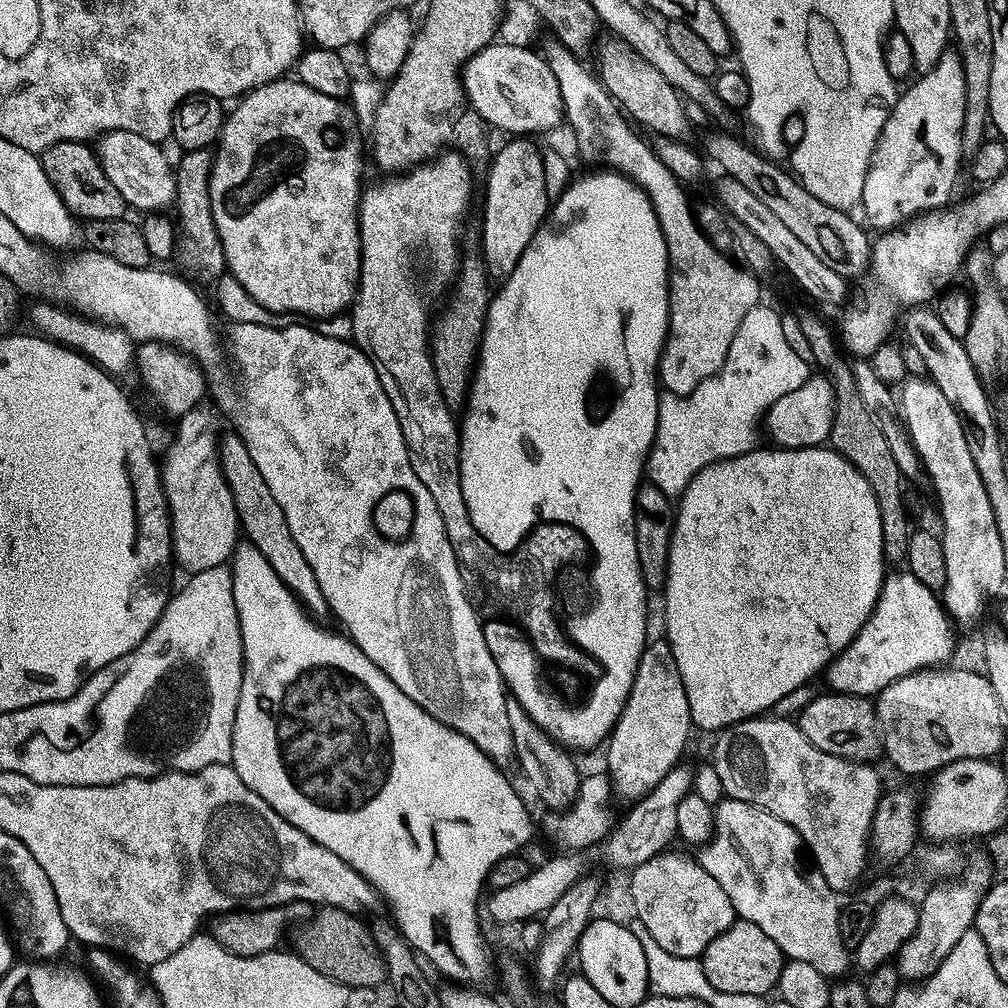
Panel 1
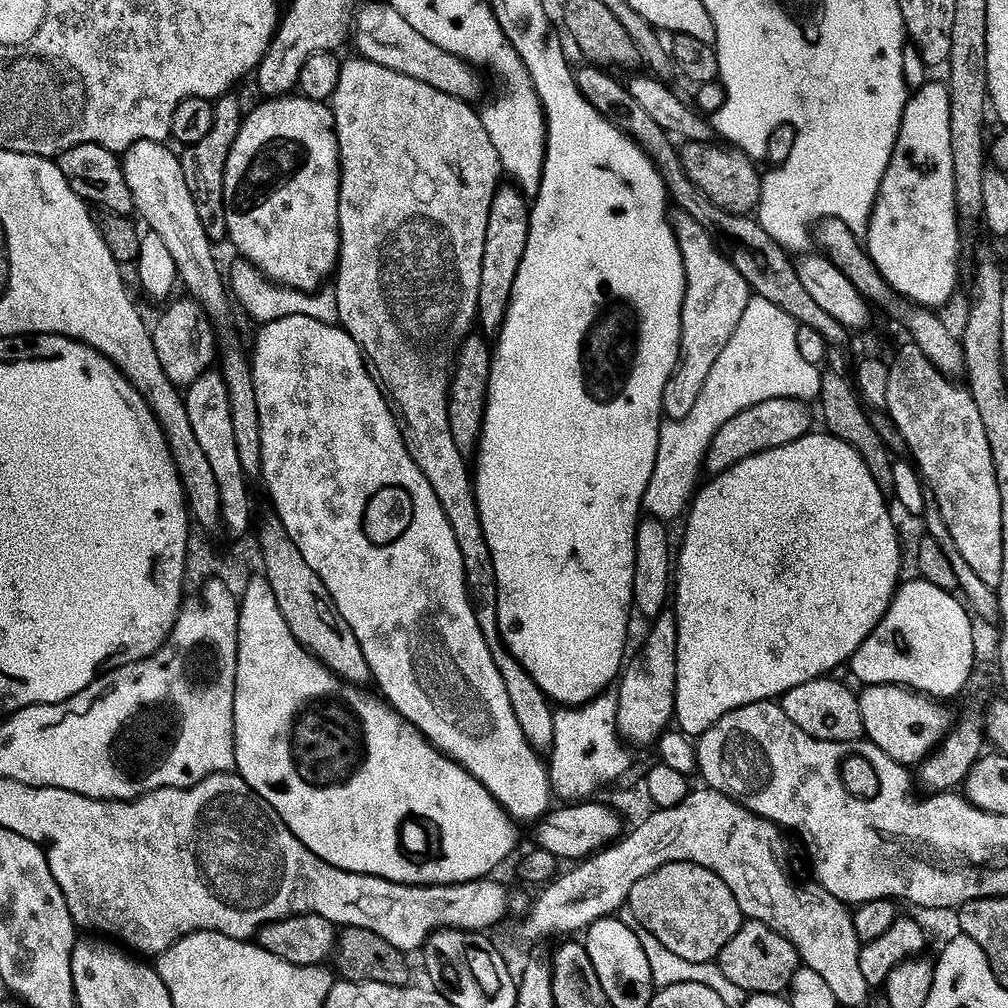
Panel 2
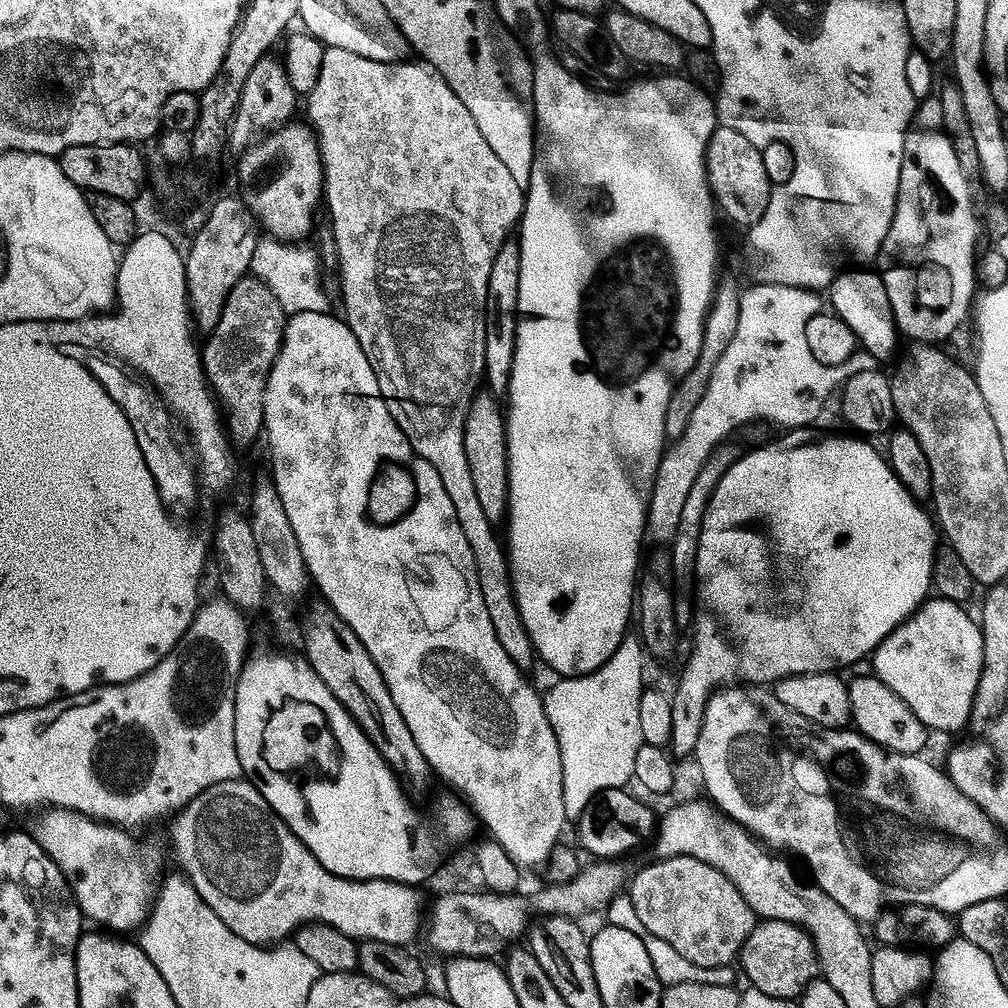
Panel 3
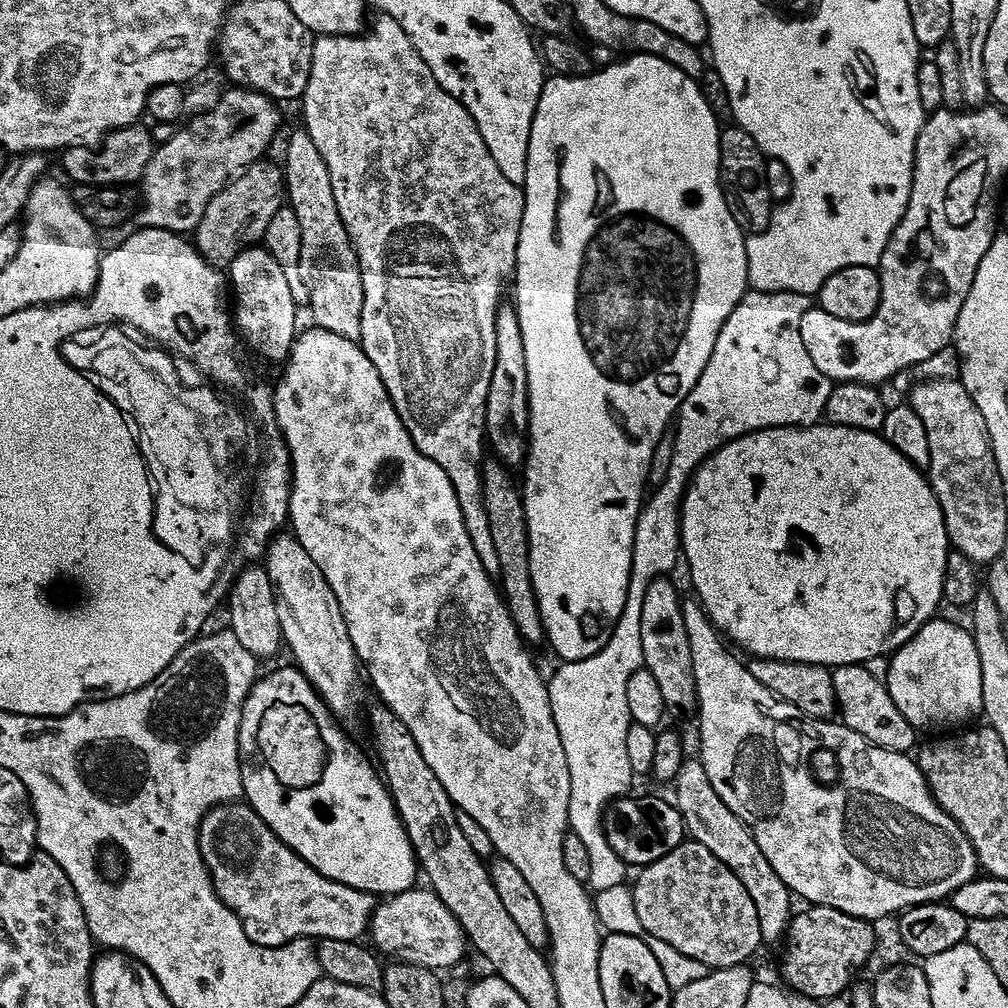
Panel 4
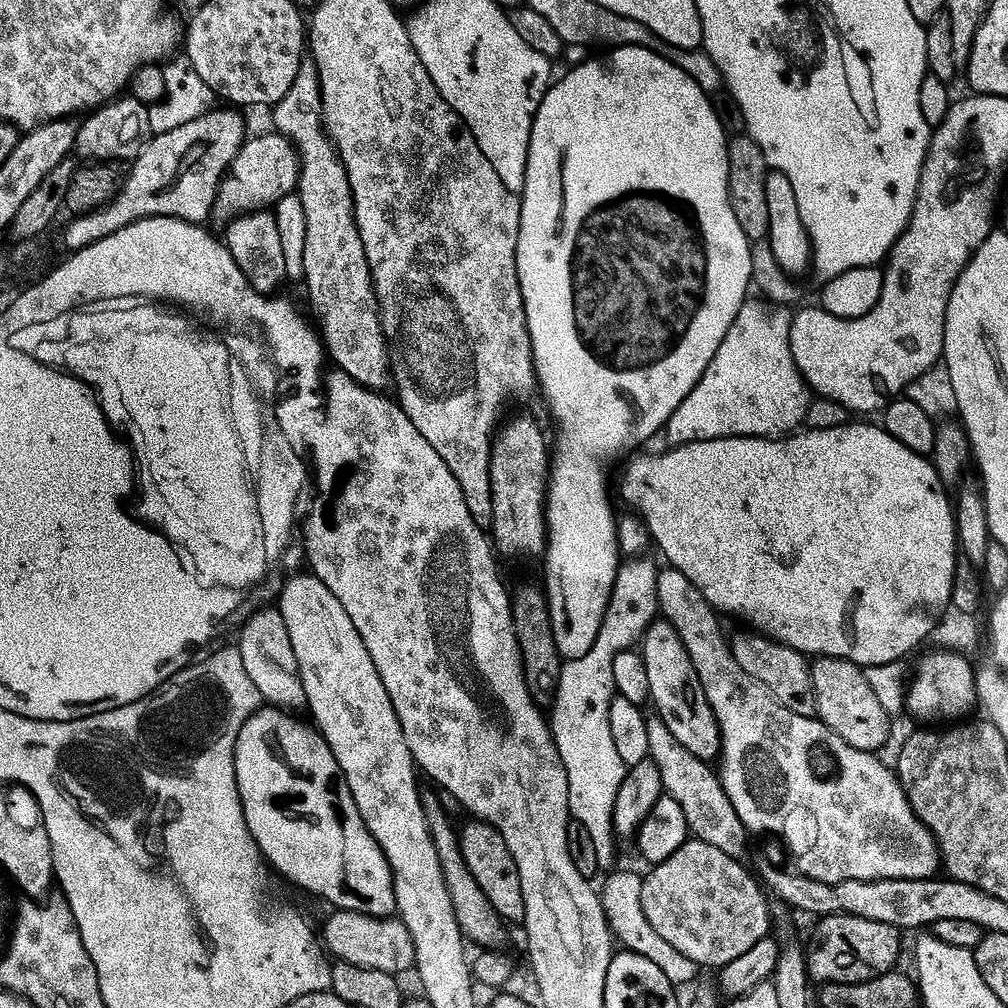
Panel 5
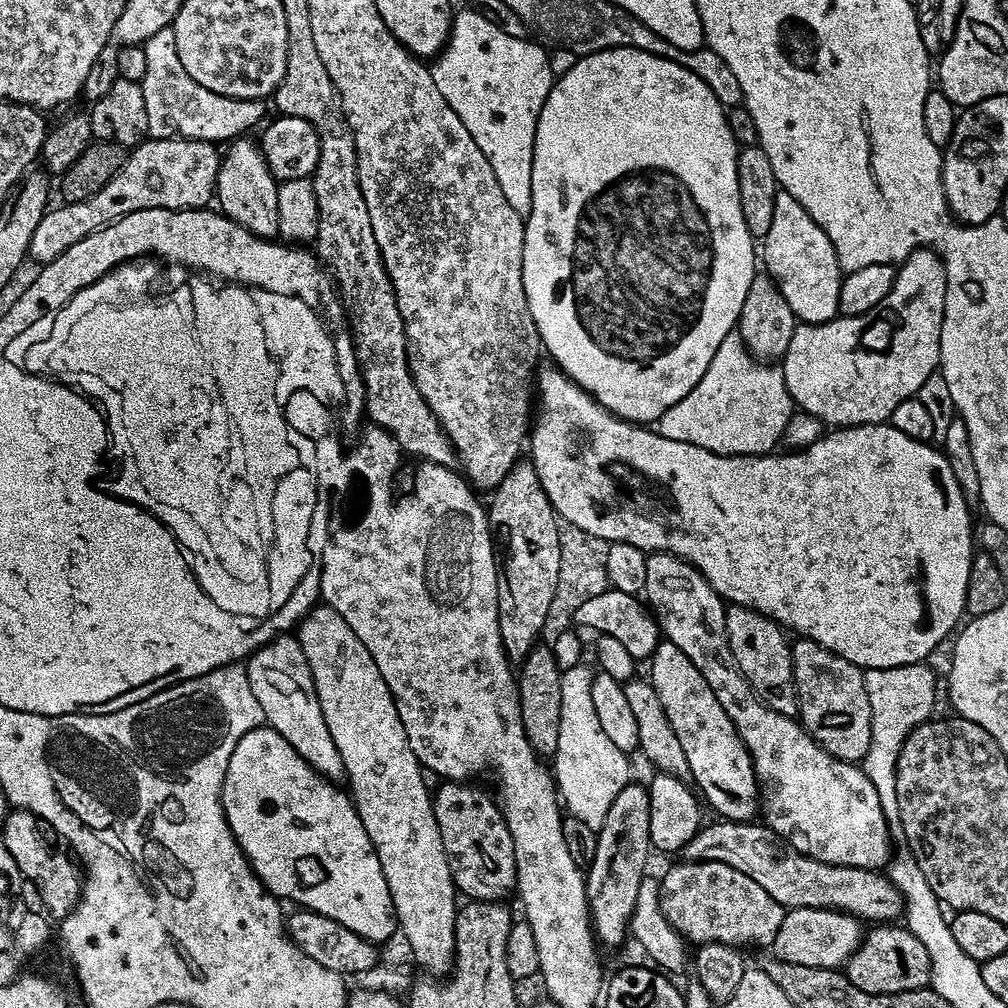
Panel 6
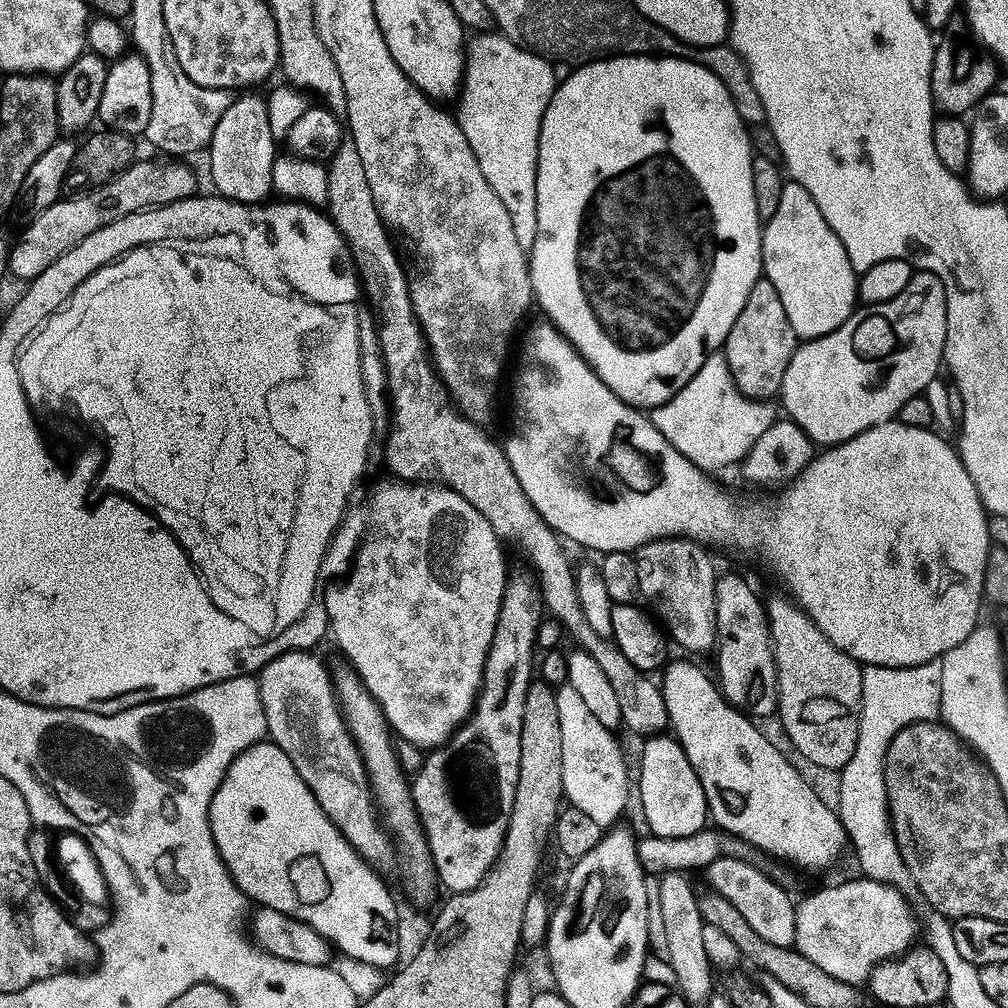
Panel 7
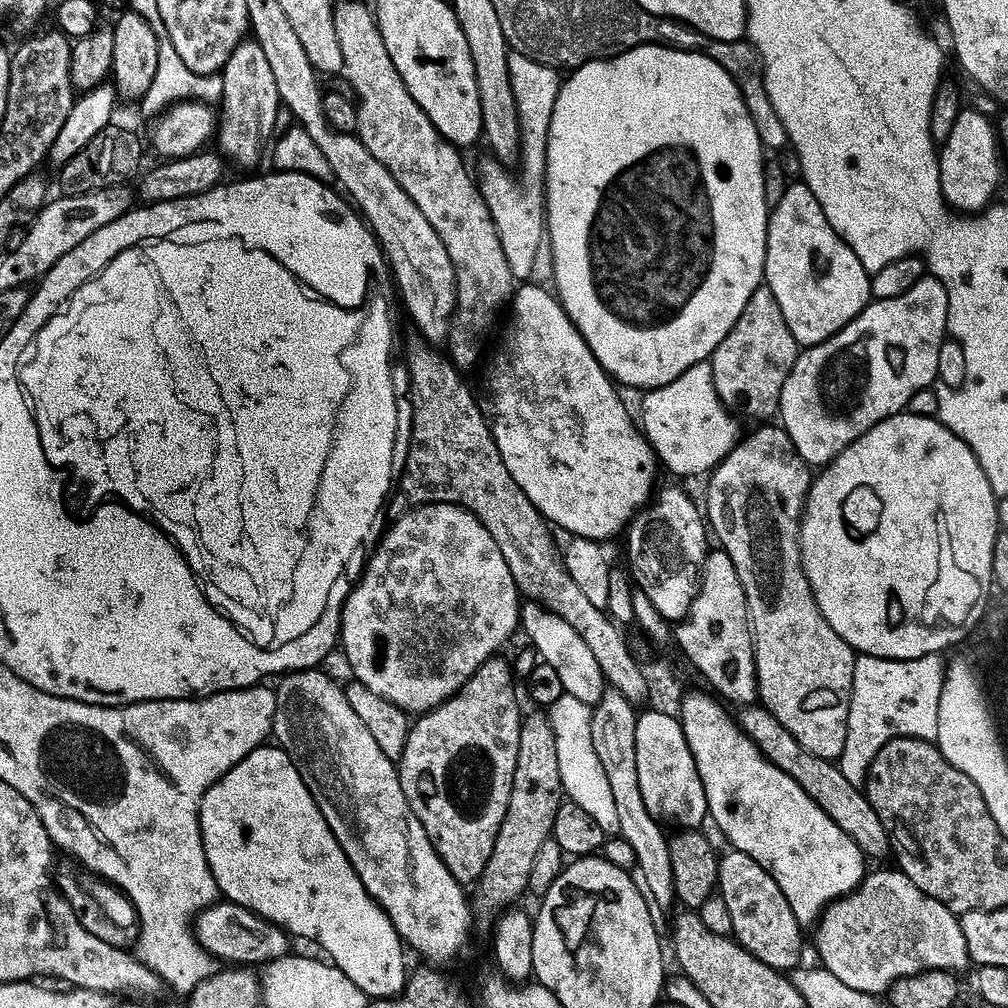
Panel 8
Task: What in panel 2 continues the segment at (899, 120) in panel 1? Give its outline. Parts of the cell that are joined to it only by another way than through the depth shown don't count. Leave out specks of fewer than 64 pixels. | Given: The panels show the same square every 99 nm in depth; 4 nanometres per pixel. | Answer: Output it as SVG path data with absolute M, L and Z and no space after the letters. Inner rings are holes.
M925 82L909 95L890 162L882 174L876 201L866 229L867 254L893 292L929 310L940 307L952 296L960 276L960 239L954 198L954 162L950 158L950 98L947 83Z

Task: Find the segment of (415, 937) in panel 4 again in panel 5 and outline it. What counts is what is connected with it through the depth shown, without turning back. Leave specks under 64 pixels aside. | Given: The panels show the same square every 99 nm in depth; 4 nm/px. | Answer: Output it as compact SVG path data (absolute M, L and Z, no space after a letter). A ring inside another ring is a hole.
M329 911L324 920L324 929L318 936L329 957L345 960L354 966L366 966L370 970L382 970L401 974L416 962L414 946L406 926L398 918L387 916L367 916L361 912Z

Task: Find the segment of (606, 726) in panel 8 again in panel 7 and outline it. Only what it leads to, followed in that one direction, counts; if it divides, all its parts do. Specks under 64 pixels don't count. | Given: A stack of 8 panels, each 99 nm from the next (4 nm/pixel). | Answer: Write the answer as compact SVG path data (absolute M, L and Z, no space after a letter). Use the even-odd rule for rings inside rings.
M665 872L659 877L658 906L662 909L662 923L666 929L667 961L672 975L685 1000L707 1001L713 995L712 971L714 965L706 954L706 945L702 943L702 930L705 923L700 913L698 892L692 889L687 875L682 872Z

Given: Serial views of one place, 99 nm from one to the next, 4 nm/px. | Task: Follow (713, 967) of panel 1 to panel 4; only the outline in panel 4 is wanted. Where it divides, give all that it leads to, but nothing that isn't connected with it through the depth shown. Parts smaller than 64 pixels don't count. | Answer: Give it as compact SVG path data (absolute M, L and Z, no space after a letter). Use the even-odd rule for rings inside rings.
M813 904L805 909L805 912L797 911L793 915L784 932L782 941L784 953L780 956L780 972L784 975L785 982L783 983L793 993L801 992L802 995L809 996L812 1000L823 1002L832 999L833 996L841 995L853 981L852 971L862 967L871 958L872 951L876 948L876 932L872 929L875 927L869 921L846 914L834 906Z

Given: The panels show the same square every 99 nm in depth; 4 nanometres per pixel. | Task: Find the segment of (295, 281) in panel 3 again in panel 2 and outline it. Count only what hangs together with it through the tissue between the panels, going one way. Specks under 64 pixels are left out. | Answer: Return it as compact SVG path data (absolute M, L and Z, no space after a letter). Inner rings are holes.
M236 258L236 261L226 268L226 288L231 299L239 307L241 304L245 314L253 316L256 322L286 318L290 314L302 314L306 318L314 318L318 322L327 324L338 321L338 298L335 291L299 292L293 288L286 288L282 284L269 280L267 276L263 276L250 261L243 258Z

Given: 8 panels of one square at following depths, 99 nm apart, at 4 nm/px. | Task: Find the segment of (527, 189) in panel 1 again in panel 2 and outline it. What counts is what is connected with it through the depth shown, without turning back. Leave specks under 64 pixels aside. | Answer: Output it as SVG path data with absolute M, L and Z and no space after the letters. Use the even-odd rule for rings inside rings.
M501 186L496 189L490 204L490 218L486 220L486 246L482 246L482 278L478 278L476 320L485 328L485 333L499 332L506 318L510 294L514 290L514 278L526 250L529 215L529 201L519 188Z

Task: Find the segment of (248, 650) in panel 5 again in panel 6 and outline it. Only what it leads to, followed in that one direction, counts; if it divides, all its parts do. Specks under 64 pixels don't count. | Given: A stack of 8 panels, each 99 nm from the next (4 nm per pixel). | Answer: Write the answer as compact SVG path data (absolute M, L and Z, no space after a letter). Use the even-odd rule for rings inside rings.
M289 639L288 645L283 648L280 644L263 644L246 660L246 671L250 690L254 690L254 698L258 698L258 706L262 706L264 724L273 728L294 750L298 750L300 757L325 780L340 782L345 779L346 773L342 754L338 754L338 746L334 746L334 738L330 738L330 730L326 726L326 718L322 718L322 706L318 706L318 694L314 690L314 678L310 674L310 666L305 662L300 649L299 640Z

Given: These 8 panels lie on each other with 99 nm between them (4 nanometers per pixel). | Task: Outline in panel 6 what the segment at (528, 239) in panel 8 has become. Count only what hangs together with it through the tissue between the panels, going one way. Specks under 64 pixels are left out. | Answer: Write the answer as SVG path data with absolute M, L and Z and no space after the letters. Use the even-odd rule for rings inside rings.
M475 10L457 11L452 17L448 43L431 65L434 86L438 86L450 110L462 118L462 126L470 130L470 138L474 138L478 150L486 154L486 162L490 162L490 170L494 170L494 178L498 178L498 186L502 186L506 202L510 202L516 213L523 217L527 217L532 205L530 174L534 162L534 134L538 126L538 114L542 114L542 106L554 83L554 71L548 61L547 51L549 49L535 39L510 38L510 34L498 30L498 26L493 26Z

